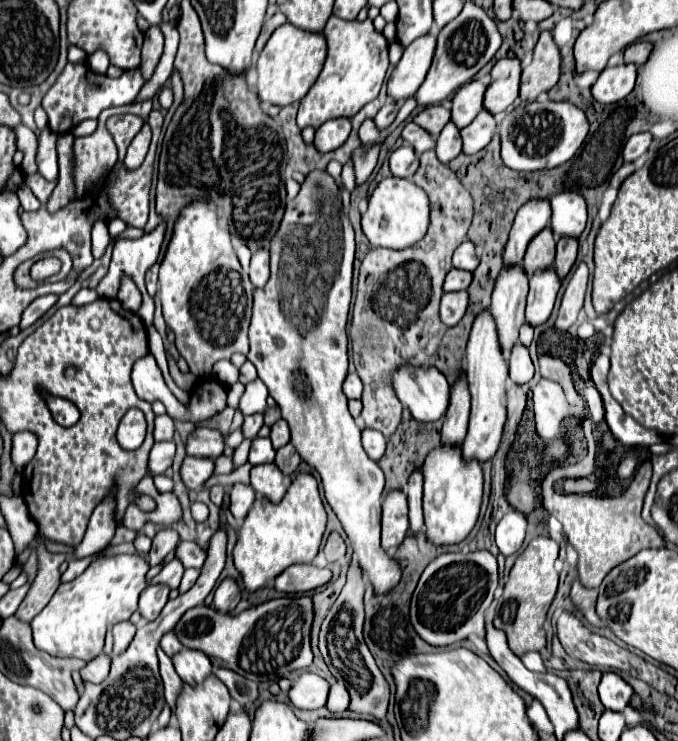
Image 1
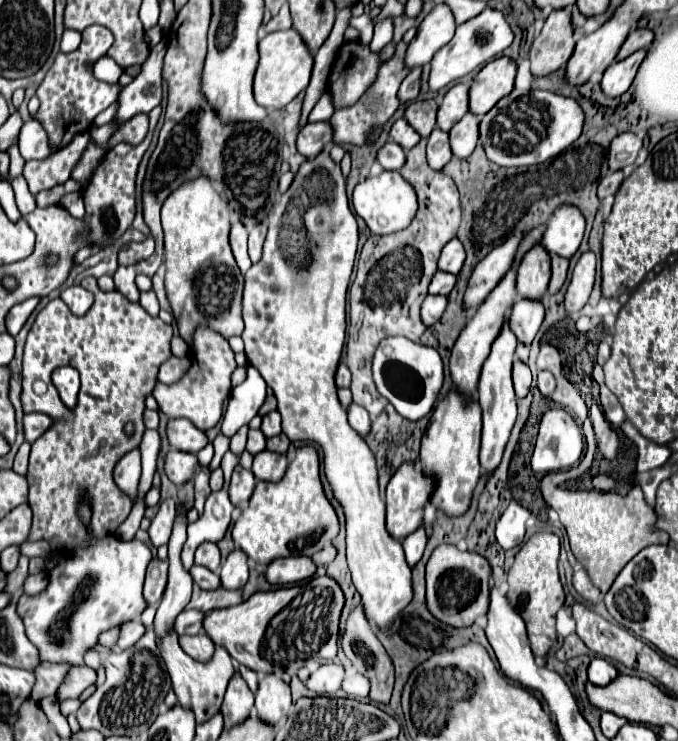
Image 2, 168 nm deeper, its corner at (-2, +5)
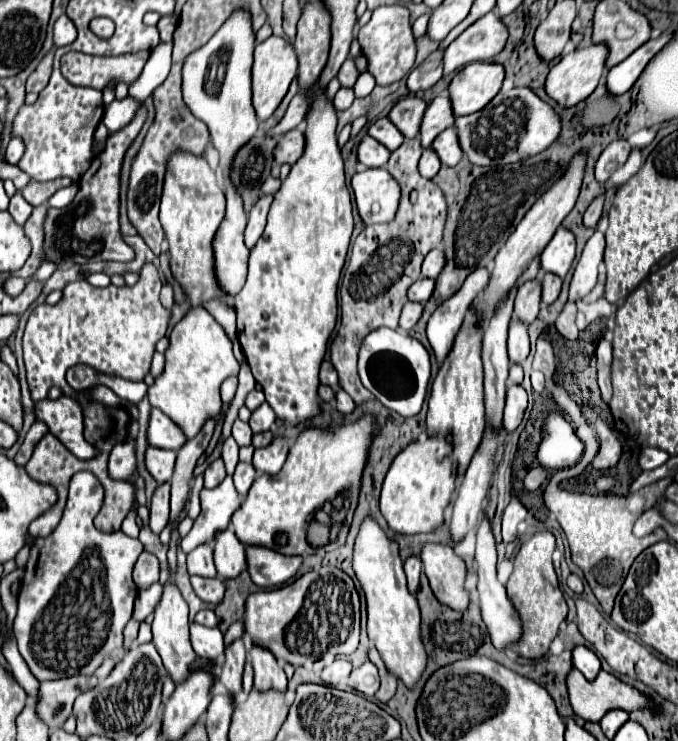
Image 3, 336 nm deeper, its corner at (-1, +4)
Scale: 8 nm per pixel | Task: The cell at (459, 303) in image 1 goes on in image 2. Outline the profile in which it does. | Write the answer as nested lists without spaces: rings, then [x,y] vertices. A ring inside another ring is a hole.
[[[428,296],[428,298],[424,298],[422,308],[420,308],[422,322],[426,322],[426,326],[432,326],[434,322],[438,322],[444,308],[446,308],[446,298],[444,296]]]

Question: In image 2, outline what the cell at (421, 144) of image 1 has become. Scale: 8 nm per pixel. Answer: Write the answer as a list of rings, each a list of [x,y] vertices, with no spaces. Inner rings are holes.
[[[398,118],[398,120],[392,124],[392,128],[390,128],[390,138],[392,138],[396,144],[400,144],[404,150],[410,150],[412,146],[418,144],[420,134],[418,134],[404,118]]]

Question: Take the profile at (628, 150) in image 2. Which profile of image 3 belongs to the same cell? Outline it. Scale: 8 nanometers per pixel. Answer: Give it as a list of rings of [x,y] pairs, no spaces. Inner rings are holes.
[[[617,139],[617,141],[609,143],[605,147],[605,151],[599,155],[597,163],[595,163],[595,177],[597,177],[597,181],[605,183],[613,175],[615,169],[625,165],[629,153],[631,153],[631,145],[625,139]]]

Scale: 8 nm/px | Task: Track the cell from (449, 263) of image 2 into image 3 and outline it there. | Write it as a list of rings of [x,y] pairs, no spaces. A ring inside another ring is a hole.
[[[433,249],[425,261],[423,261],[423,277],[431,277],[437,279],[437,275],[443,271],[445,267],[445,251],[443,249]]]

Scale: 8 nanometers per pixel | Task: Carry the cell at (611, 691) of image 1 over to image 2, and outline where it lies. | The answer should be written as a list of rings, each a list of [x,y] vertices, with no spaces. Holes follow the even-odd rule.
[[[594,656],[590,660],[590,666],[588,666],[588,680],[598,684],[598,686],[606,686],[606,682],[610,682],[610,678],[614,678],[616,672],[618,670],[610,662],[606,662],[604,658]]]

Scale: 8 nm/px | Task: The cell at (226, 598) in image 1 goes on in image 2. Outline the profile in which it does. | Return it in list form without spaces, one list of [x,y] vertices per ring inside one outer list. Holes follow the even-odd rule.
[[[234,548],[226,562],[222,564],[220,568],[220,580],[222,580],[222,588],[226,590],[236,590],[236,588],[242,588],[248,580],[248,556]]]

